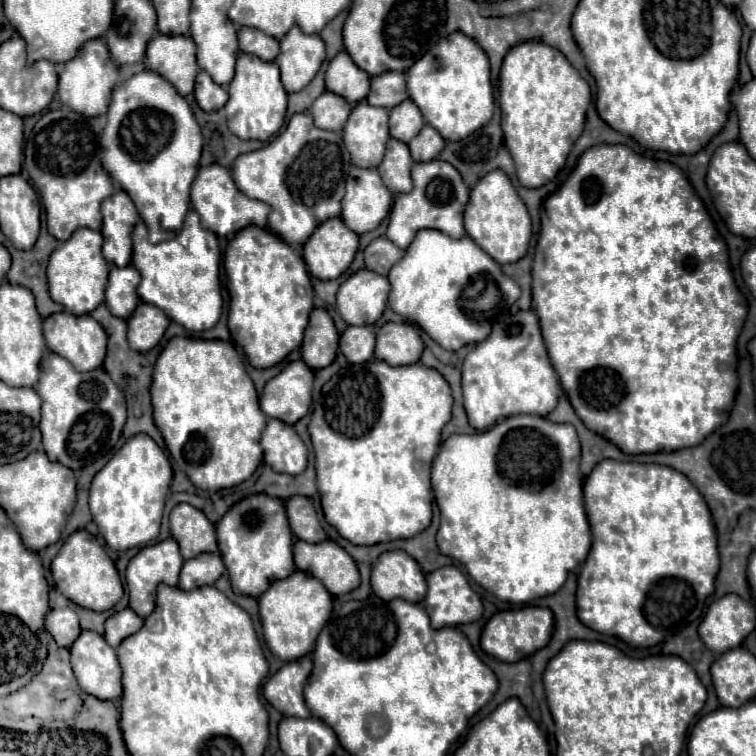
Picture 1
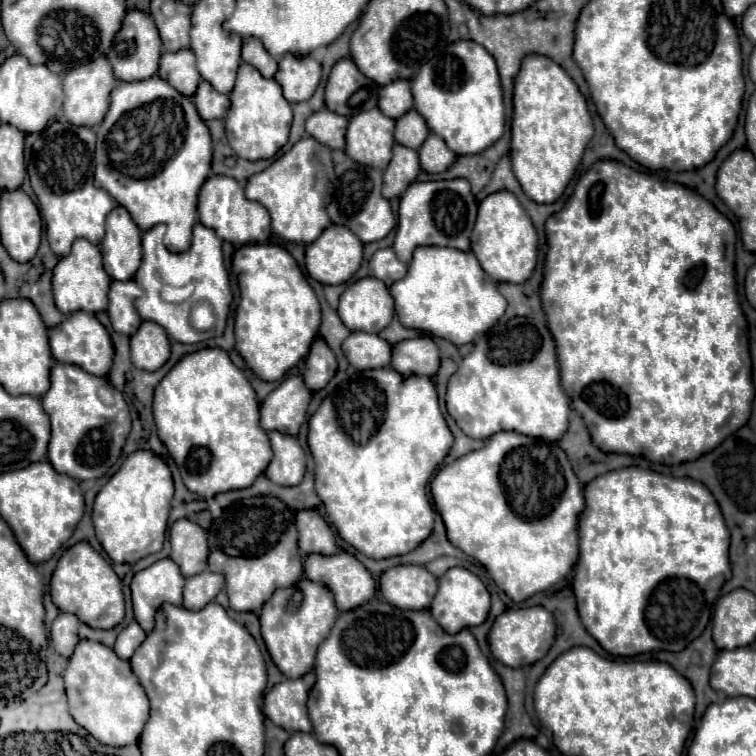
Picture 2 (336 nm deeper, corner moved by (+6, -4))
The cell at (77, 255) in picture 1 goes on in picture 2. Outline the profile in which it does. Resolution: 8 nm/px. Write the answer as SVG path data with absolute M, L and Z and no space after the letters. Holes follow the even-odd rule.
M78 238L72 244L72 250L68 256L62 256L58 264L52 270L52 292L56 308L62 314L70 314L76 310L84 312L100 312L108 306L108 286L112 278L108 278L104 266L102 266L102 254L100 248L86 238Z

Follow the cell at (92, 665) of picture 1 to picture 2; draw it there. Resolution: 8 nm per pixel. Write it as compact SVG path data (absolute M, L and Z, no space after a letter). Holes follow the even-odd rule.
M80 640L64 670L64 684L70 714L96 740L108 746L128 746L138 742L148 720L148 698L130 664L120 660L112 648L100 642Z

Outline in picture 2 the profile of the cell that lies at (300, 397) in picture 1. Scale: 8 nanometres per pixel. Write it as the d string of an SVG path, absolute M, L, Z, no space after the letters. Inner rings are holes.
M300 376L286 378L260 406L260 426L264 430L280 430L296 436L306 418L312 392L304 386Z

